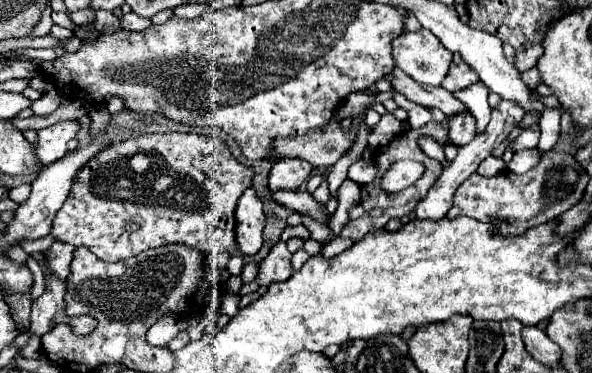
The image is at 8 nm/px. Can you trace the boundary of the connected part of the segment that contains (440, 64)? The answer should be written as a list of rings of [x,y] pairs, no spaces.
[[[420,29],[416,33],[404,31],[392,45],[396,67],[420,83],[440,87],[448,75],[452,53],[428,29]]]

